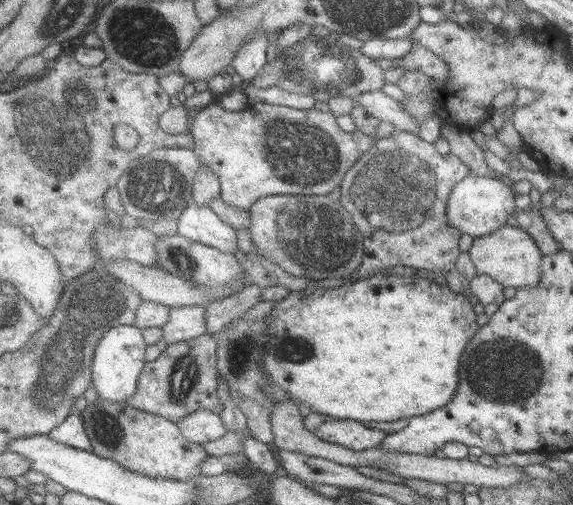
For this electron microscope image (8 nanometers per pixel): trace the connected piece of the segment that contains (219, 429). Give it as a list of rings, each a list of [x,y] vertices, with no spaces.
[[[199,410],[187,415],[177,423],[186,439],[194,443],[208,443],[224,437],[229,431],[221,414],[209,410]]]

